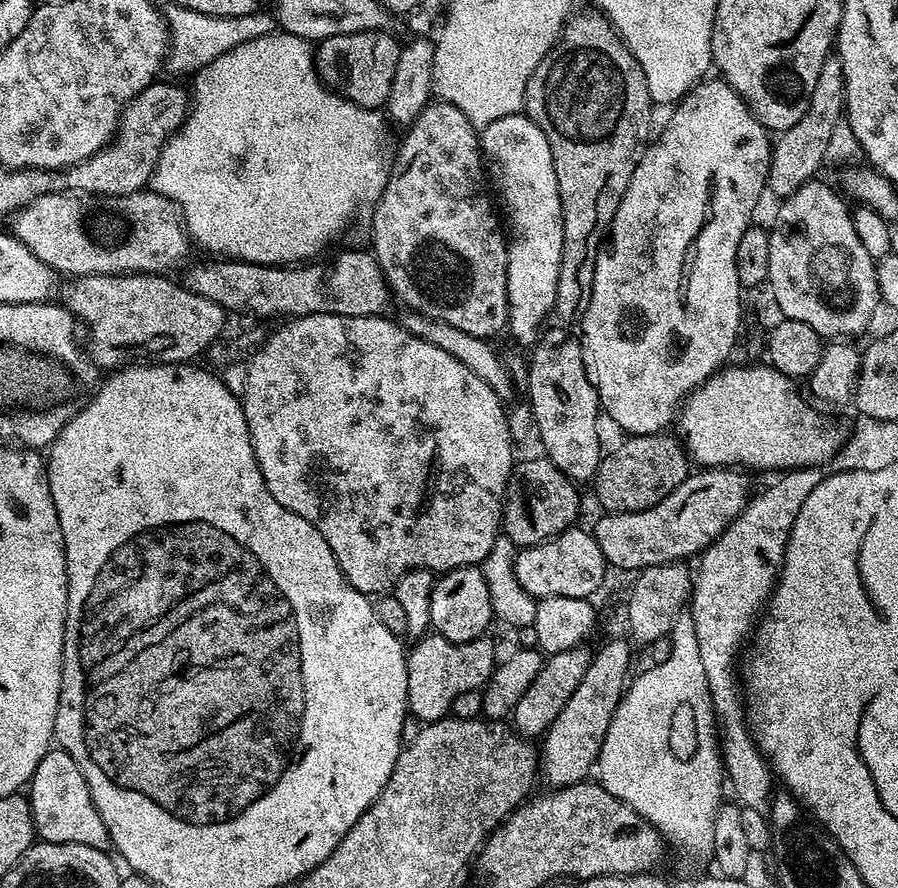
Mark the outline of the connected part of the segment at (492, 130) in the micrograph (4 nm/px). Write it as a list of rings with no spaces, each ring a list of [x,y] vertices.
[[[527,114],[498,118],[487,124],[479,137],[486,172],[494,185],[498,200],[500,195],[499,203],[507,224],[506,328],[509,333],[512,331],[512,336],[518,343],[531,346],[540,339],[548,312],[550,316],[555,309],[558,270],[562,262],[564,219],[558,194],[558,178],[554,174],[554,158],[550,154],[550,142],[546,134],[542,134],[540,127]]]

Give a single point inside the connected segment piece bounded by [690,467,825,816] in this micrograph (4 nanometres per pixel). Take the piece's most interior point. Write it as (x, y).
(737, 573)

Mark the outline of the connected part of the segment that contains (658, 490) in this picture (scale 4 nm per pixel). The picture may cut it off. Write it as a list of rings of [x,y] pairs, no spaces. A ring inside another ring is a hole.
[[[658,430],[645,436],[629,435],[628,440],[622,441],[609,456],[608,453],[601,455],[600,465],[594,477],[594,491],[605,512],[646,510],[662,502],[662,498],[666,498],[670,490],[678,490],[678,486],[682,486],[682,482],[690,474],[690,457],[679,439],[675,435],[667,436],[666,433],[667,431]]]

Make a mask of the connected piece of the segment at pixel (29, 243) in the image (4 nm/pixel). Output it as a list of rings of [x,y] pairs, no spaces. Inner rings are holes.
[[[151,190],[143,192],[135,192],[134,194],[126,194],[125,196],[85,196],[74,192],[51,192],[42,198],[38,198],[34,202],[30,202],[26,207],[20,209],[10,220],[10,232],[21,240],[25,246],[30,249],[38,258],[42,258],[42,262],[46,262],[46,266],[50,266],[58,274],[64,272],[68,278],[78,276],[93,276],[94,274],[110,274],[111,276],[119,276],[129,272],[142,272],[145,274],[168,274],[171,268],[179,269],[181,265],[189,259],[188,244],[190,245],[190,237],[184,227],[184,222],[175,202],[168,200],[164,196],[160,196]]]

